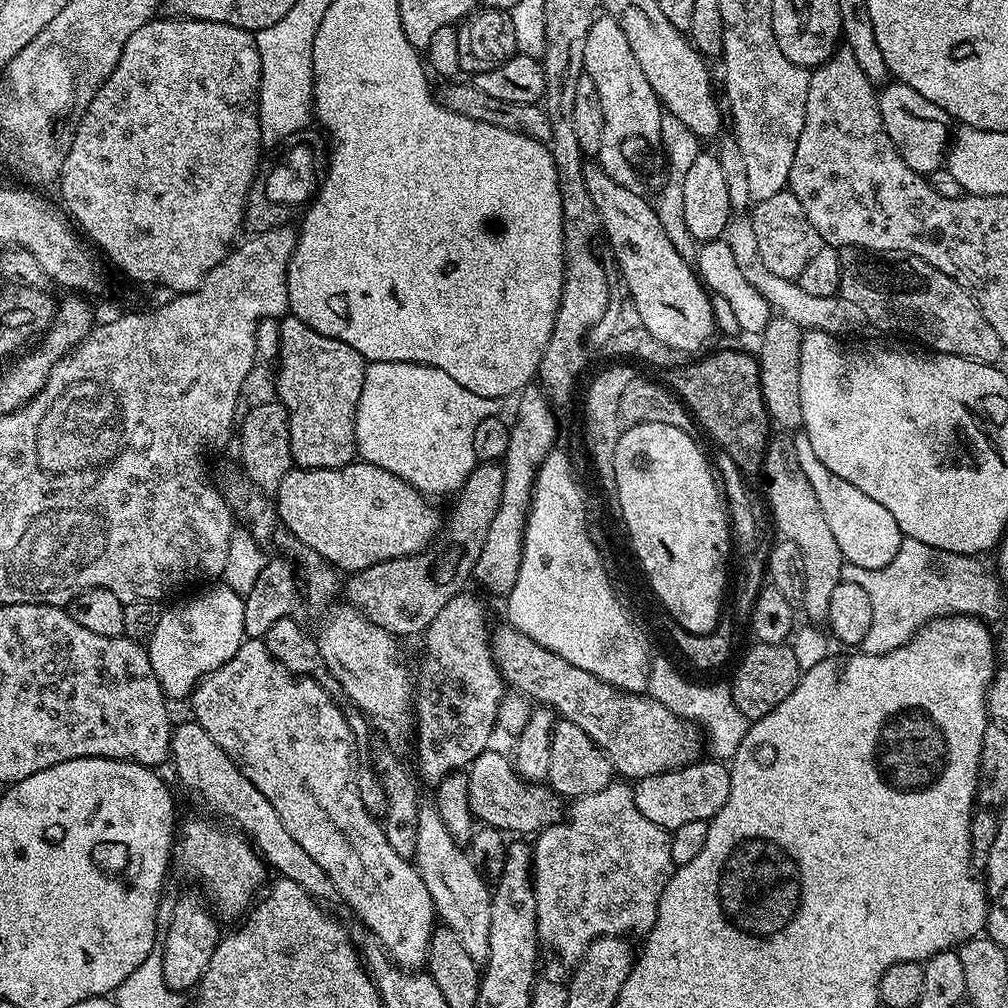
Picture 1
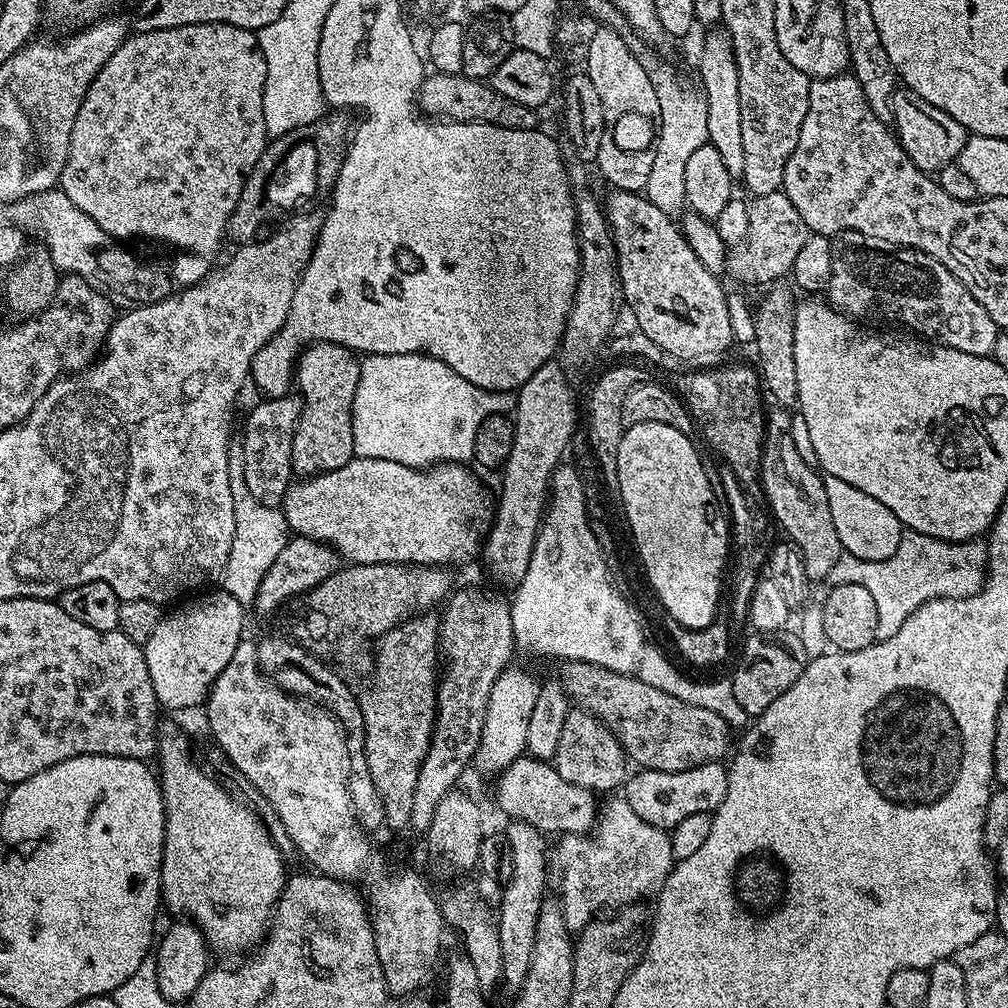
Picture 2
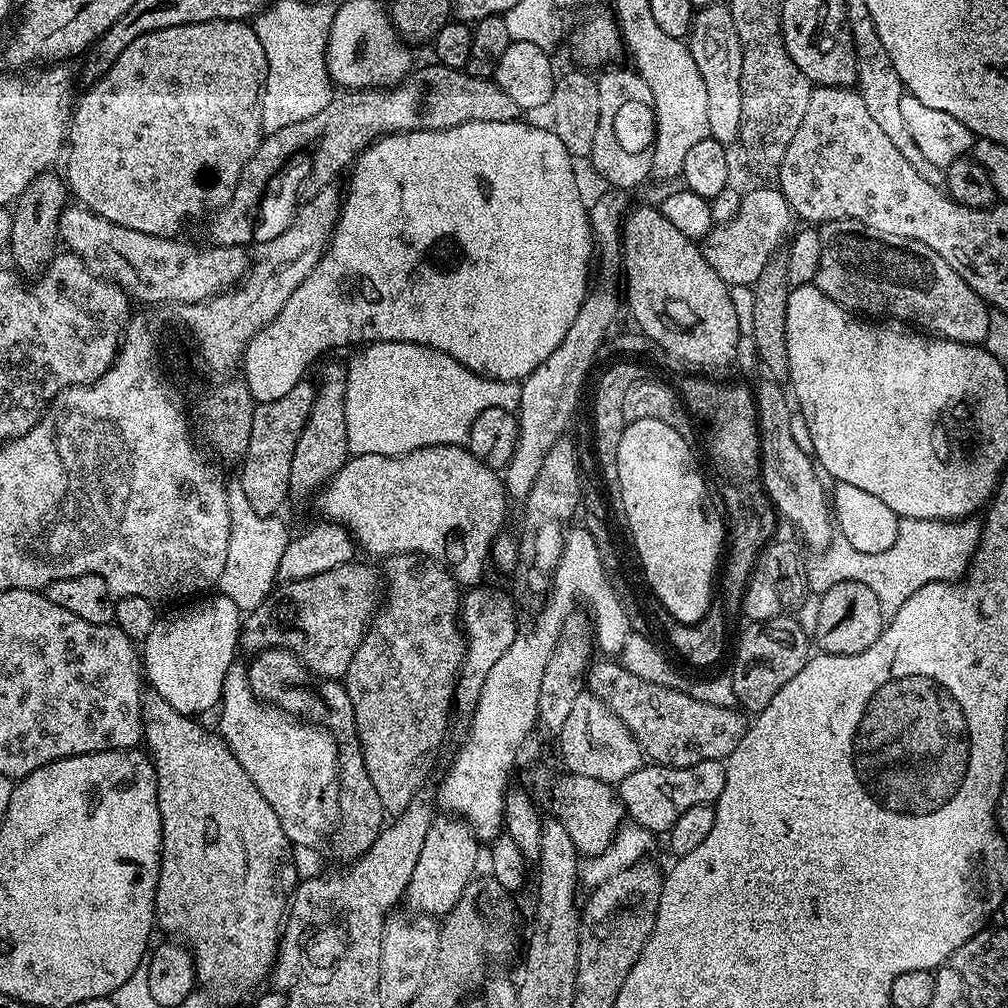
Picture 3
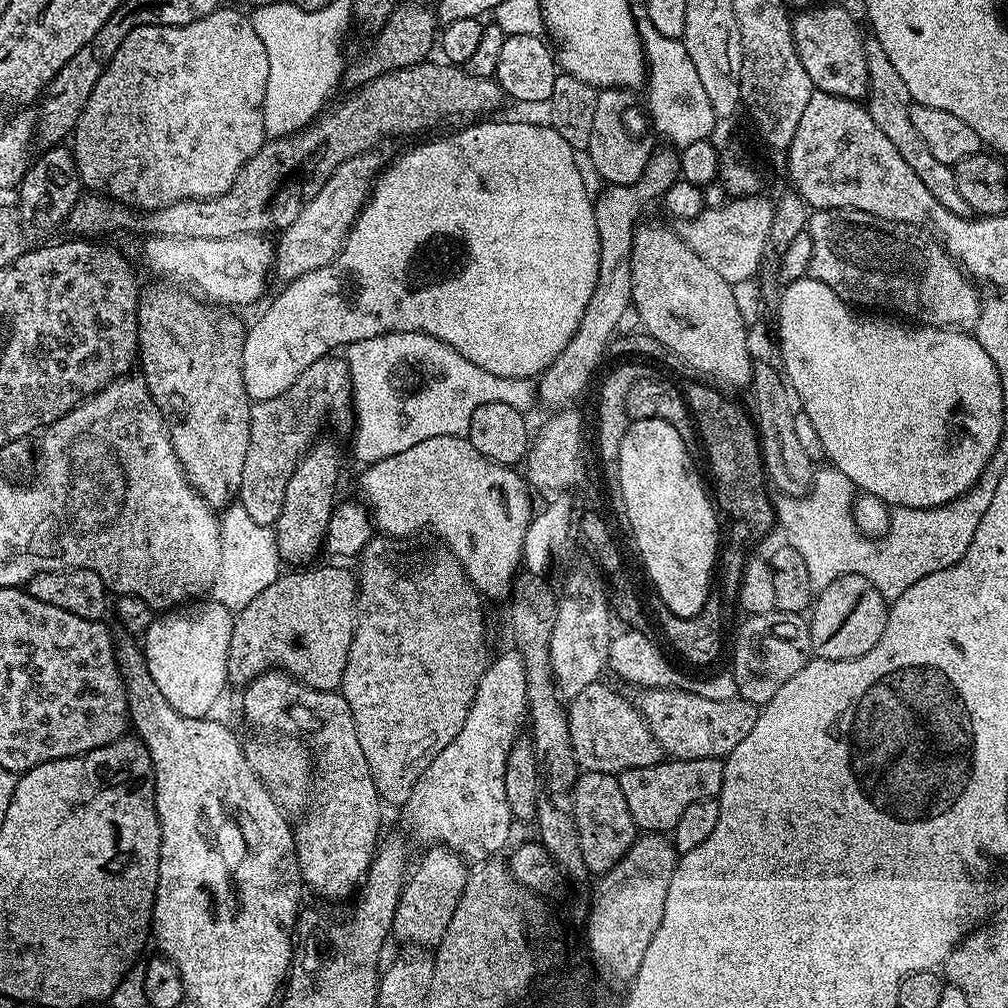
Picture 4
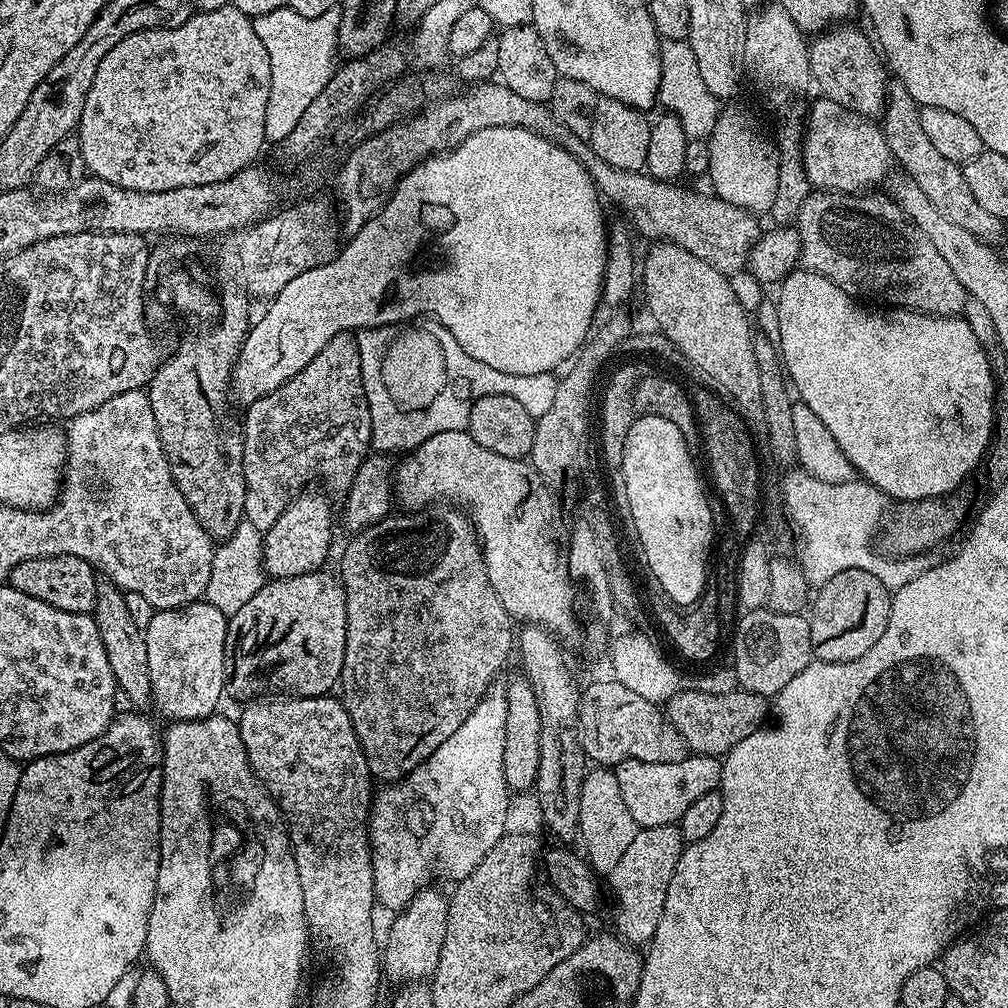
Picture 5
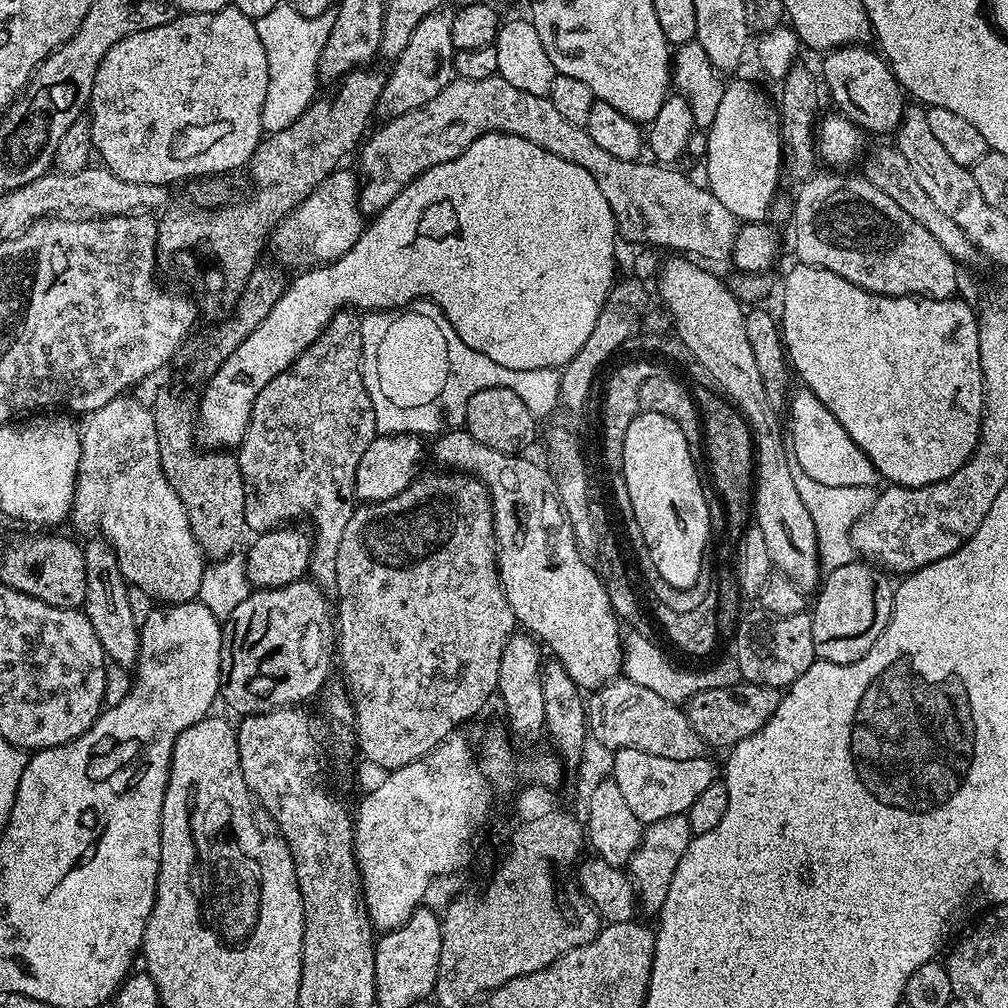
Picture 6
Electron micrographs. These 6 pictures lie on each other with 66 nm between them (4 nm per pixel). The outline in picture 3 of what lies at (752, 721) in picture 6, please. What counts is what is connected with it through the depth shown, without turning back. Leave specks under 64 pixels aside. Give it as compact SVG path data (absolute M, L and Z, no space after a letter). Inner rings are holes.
M600 658L588 665L586 688L628 727L653 764L681 768L707 760L724 762L744 737L746 716L743 711L710 706L710 702L690 698L685 692L646 682L646 678L630 674L630 670L612 658Z

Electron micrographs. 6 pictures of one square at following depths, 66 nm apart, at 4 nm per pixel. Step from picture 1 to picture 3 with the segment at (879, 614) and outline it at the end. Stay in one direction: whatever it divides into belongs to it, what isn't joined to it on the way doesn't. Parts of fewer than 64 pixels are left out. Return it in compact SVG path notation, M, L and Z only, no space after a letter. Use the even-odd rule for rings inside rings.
M910 518L901 519L899 523L897 537L889 552L863 553L843 538L833 539L817 555L820 557L809 563L809 589L823 590L838 586L838 582L862 582L862 586L870 586L871 592L878 597L878 606L882 606L885 617L890 618L902 602L906 602L910 594L922 590L922 586L947 580L955 582L968 575L968 567L980 545L982 524L979 519L945 522Z

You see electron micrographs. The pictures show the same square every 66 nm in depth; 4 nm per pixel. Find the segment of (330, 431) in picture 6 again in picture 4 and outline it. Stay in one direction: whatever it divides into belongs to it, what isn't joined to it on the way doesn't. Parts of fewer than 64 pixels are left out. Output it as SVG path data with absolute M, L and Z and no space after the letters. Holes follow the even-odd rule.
M329 354L306 366L306 370L298 374L298 382L294 382L290 390L282 390L278 398L253 403L250 446L246 446L238 502L246 506L246 514L250 514L254 522L275 525L282 510L282 498L286 498L286 482L290 482L290 474L294 474L301 456L316 443L321 435L320 427L327 422L328 416L349 411L351 402L348 361L343 355Z

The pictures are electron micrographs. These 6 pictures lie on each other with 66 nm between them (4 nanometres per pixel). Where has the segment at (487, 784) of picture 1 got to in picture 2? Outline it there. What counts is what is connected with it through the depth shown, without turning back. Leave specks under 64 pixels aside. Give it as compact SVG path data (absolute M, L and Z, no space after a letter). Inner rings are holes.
M523 754L496 777L496 804L513 821L529 824L545 834L587 834L596 826L598 796L589 788L566 782L547 760Z

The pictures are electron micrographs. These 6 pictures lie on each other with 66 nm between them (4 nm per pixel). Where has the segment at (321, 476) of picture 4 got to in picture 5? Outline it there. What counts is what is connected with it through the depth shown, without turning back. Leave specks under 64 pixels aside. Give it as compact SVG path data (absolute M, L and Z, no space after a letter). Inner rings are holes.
M301 490L282 510L278 522L263 533L264 570L269 577L281 580L298 574L321 571L328 560L328 547L332 544L332 504L323 491Z

